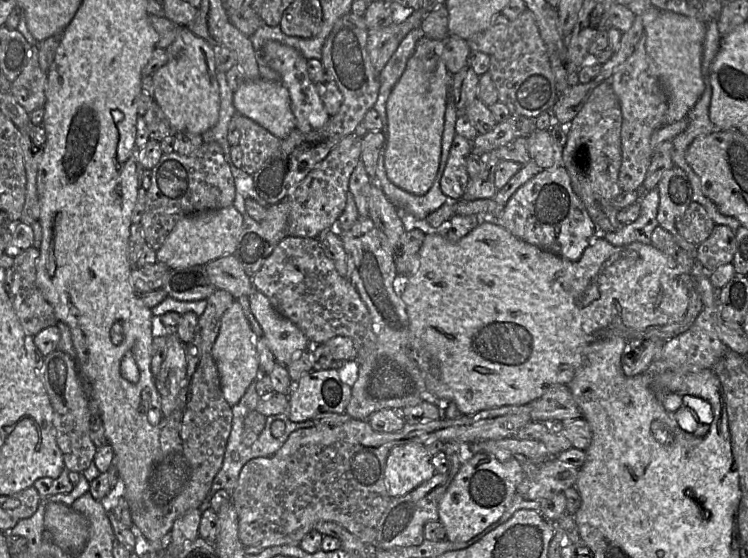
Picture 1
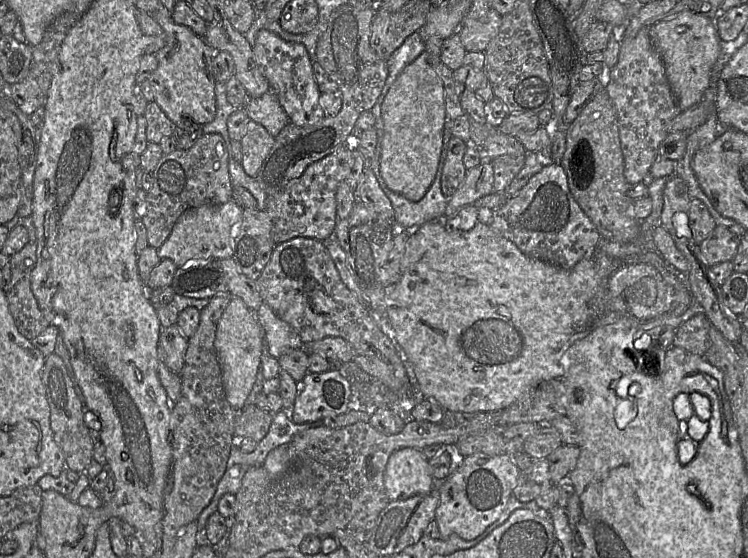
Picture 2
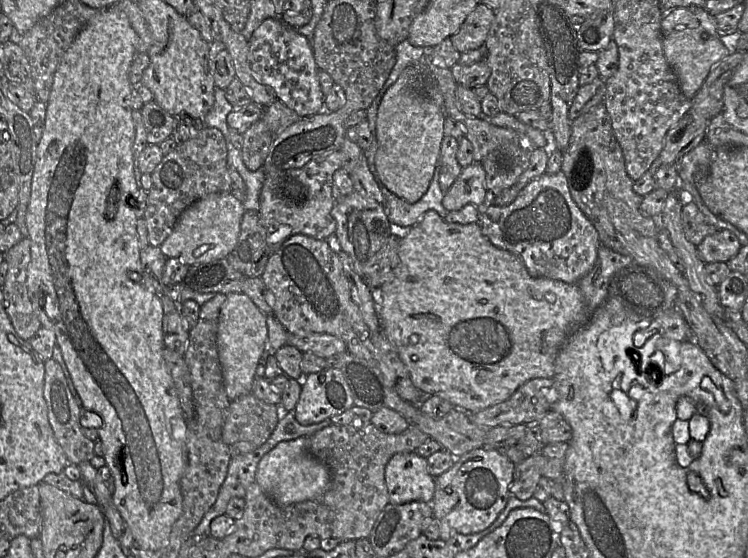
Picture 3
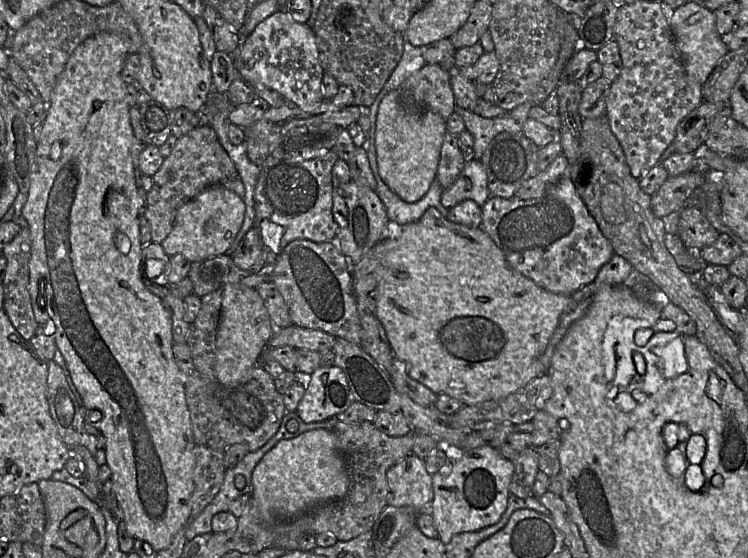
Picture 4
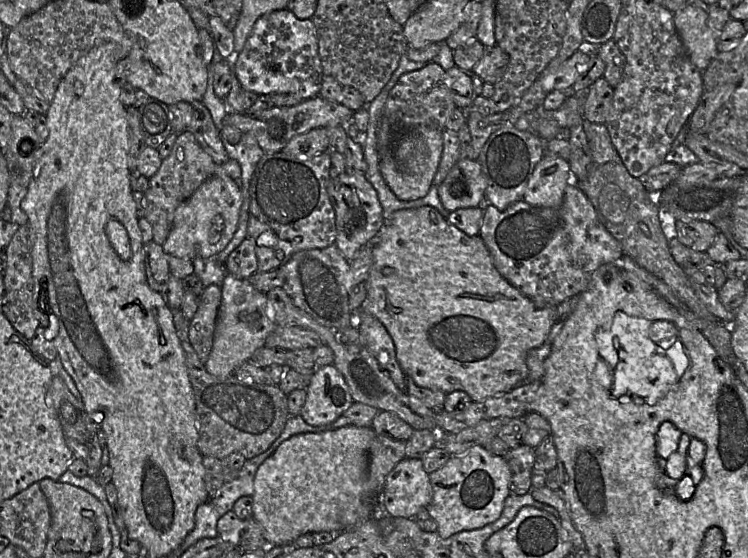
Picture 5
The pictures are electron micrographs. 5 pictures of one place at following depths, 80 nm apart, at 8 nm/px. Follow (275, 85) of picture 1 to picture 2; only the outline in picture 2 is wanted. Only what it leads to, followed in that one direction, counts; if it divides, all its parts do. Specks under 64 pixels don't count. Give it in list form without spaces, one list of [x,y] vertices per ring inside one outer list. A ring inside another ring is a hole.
[[[268,91],[257,98],[249,98],[244,109],[252,121],[262,125],[273,137],[277,137],[281,130],[290,123],[273,91]]]

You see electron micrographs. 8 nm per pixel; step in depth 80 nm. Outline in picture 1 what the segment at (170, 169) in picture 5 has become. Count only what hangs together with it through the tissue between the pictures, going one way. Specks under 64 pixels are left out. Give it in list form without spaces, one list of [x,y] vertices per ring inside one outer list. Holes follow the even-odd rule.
[[[203,142],[199,149],[188,156],[176,152],[163,153],[151,172],[151,186],[146,192],[146,208],[140,224],[146,244],[155,251],[161,248],[181,218],[233,205],[234,179],[217,142]]]

